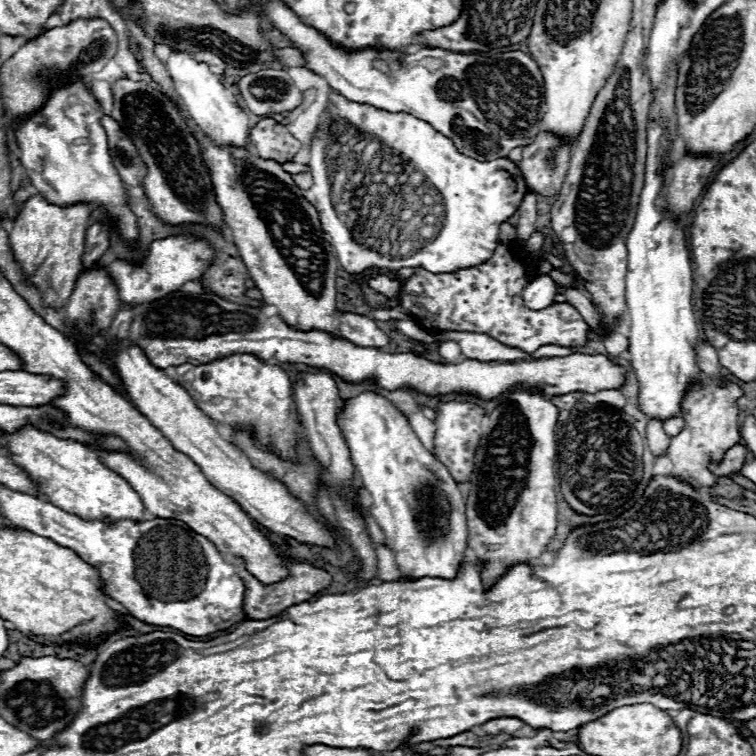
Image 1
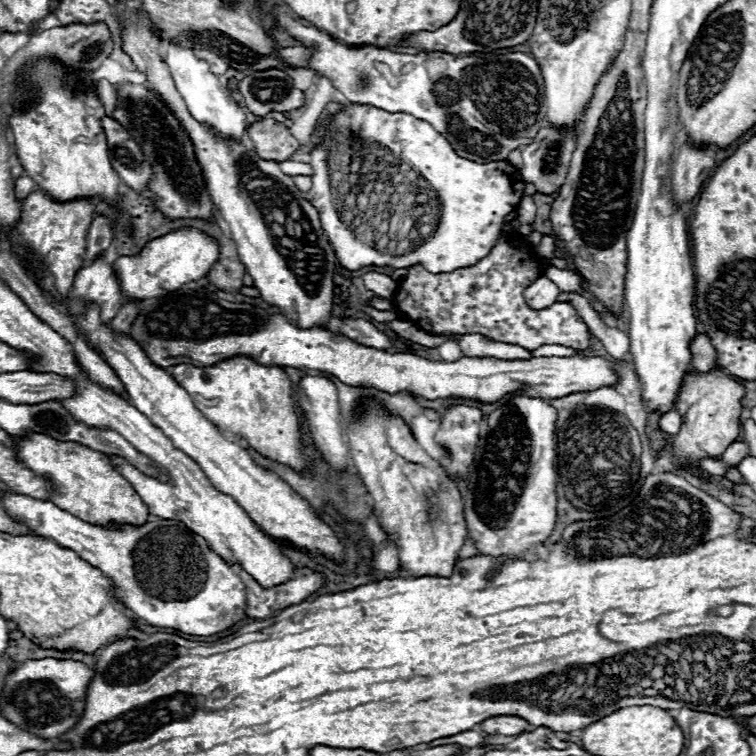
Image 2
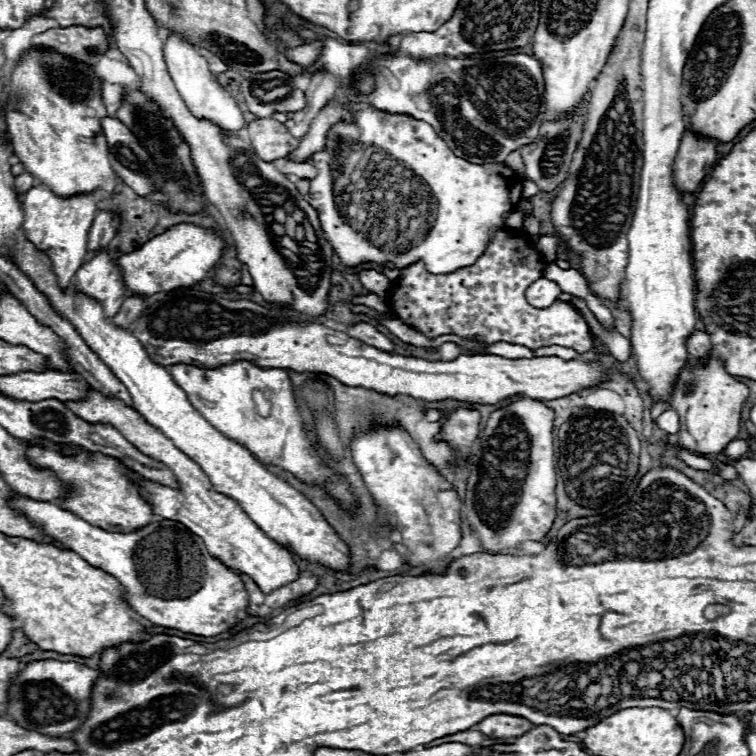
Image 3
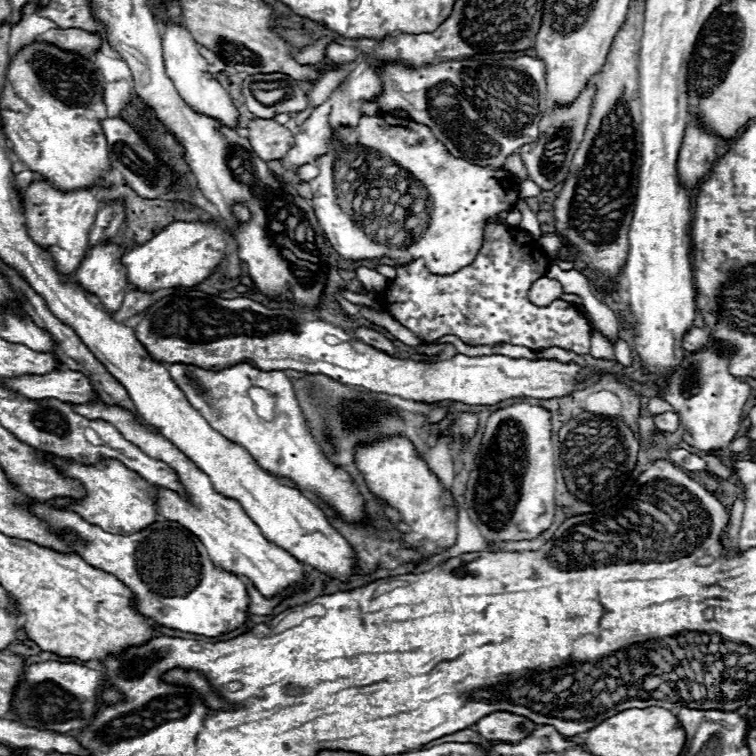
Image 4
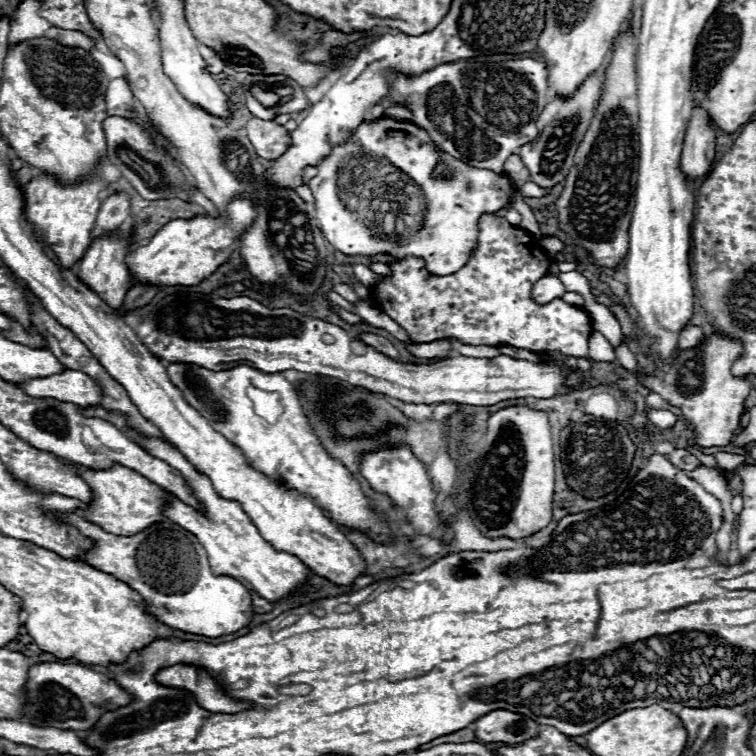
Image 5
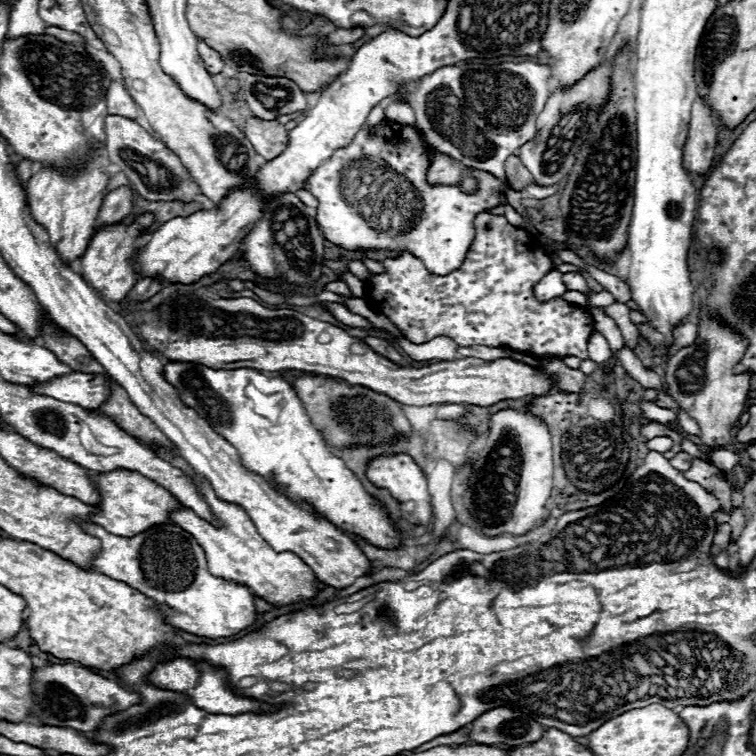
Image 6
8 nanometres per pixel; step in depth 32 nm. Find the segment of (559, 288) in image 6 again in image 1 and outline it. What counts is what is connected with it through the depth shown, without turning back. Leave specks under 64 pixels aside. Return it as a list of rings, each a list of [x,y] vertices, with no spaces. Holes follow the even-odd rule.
[[[538,276],[536,280],[532,280],[524,290],[522,290],[522,298],[524,304],[532,310],[542,310],[548,308],[550,304],[554,304],[554,298],[558,294],[556,284],[548,278],[548,276]]]

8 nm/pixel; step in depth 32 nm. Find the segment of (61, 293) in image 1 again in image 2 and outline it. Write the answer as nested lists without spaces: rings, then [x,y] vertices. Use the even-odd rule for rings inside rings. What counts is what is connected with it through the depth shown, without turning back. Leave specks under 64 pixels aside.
[[[34,190],[22,200],[22,220],[18,224],[18,232],[12,234],[16,244],[30,244],[32,250],[46,258],[48,272],[54,276],[56,288],[62,296],[68,296],[72,280],[76,272],[84,264],[86,254],[86,234],[94,218],[94,202],[90,198],[76,198],[70,202],[56,202],[46,194],[46,190]]]

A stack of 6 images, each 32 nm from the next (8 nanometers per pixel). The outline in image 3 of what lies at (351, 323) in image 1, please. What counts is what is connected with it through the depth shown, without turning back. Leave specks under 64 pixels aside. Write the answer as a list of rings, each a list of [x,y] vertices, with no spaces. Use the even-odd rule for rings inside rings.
[[[362,322],[362,324],[356,324],[356,326],[348,326],[348,328],[344,328],[344,332],[348,336],[352,336],[352,338],[364,342],[364,344],[368,344],[368,346],[378,348],[378,350],[384,350],[384,352],[392,352],[394,350],[394,344],[390,342],[390,338],[386,338],[384,334],[380,334],[370,324],[364,324]]]

